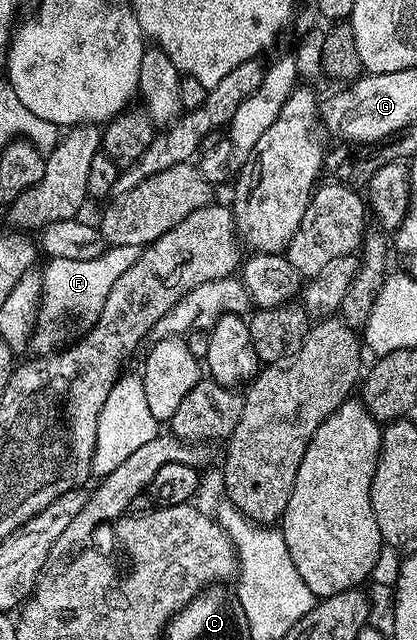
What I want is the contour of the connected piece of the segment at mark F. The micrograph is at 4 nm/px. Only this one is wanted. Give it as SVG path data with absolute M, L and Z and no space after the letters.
M139 245L110 246L95 259L80 261L76 259L50 258L41 271L41 299L36 315L35 330L29 339L28 352L35 357L50 355L63 337L59 319L66 313L83 313L98 316L105 305L109 292L121 274L143 256Z

